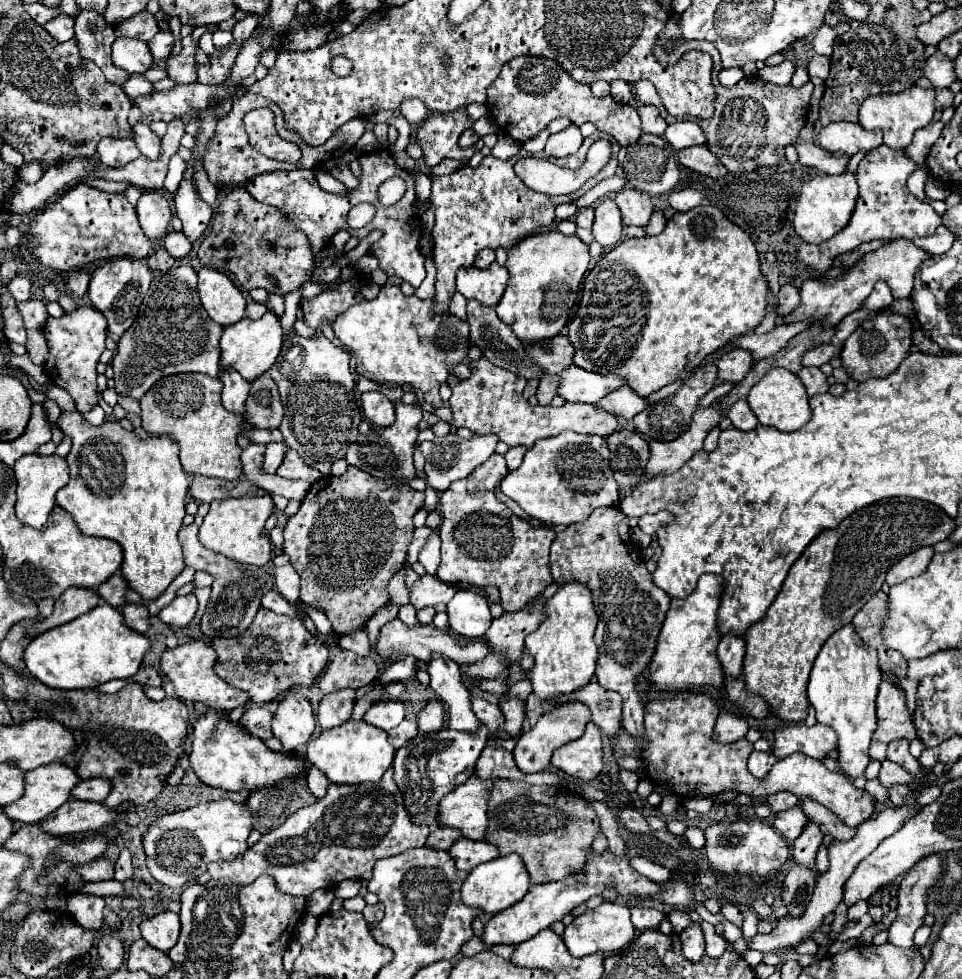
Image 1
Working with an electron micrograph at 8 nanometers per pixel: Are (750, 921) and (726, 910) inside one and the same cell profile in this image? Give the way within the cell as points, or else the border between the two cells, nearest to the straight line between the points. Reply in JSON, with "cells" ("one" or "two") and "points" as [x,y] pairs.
{"cells":"two","points":[[736,902],[738,908],[740,908],[740,912],[742,912],[742,917],[744,918],[742,928]]}

